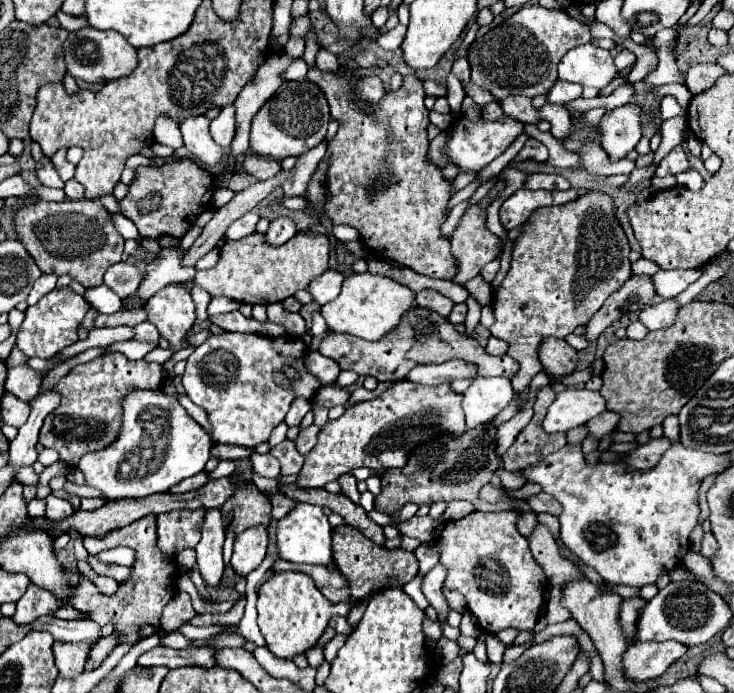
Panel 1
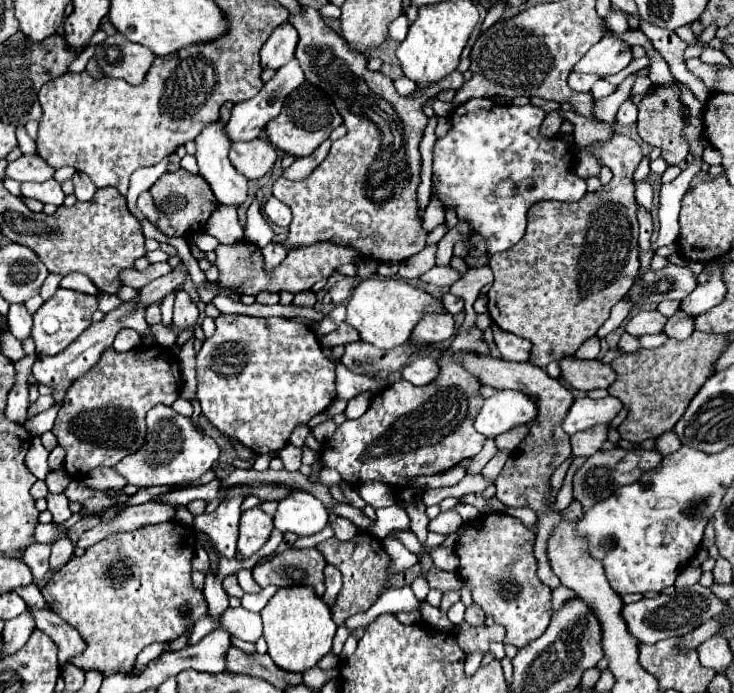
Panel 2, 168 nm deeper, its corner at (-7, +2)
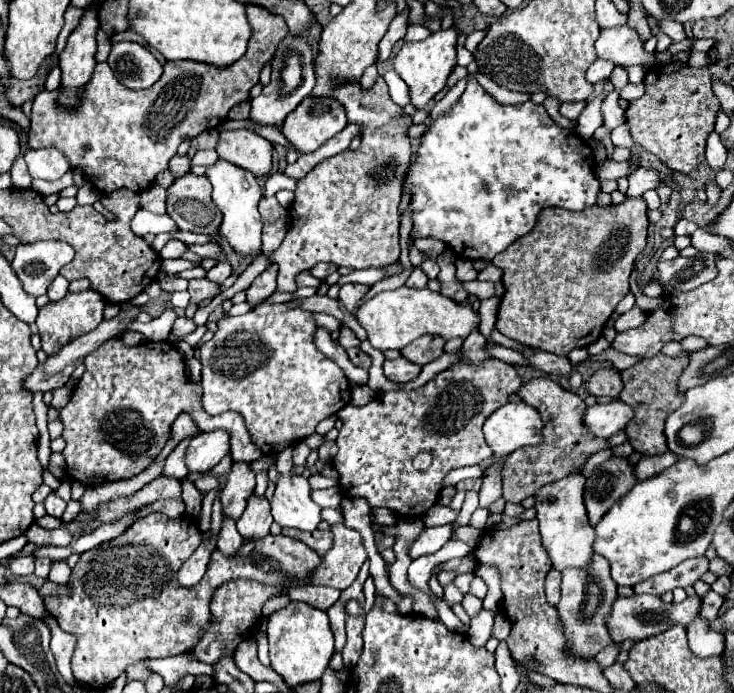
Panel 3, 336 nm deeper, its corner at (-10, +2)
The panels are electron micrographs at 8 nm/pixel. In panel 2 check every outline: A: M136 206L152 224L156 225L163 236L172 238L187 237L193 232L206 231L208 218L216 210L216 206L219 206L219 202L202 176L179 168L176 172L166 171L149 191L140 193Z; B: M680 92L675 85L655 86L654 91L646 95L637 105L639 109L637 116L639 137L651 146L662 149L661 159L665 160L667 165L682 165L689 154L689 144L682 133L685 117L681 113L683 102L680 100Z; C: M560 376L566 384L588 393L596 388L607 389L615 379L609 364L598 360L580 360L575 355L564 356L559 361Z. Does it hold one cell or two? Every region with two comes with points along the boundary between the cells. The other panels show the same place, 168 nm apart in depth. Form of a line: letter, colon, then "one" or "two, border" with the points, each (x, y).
A: two, border (149, 191), (156, 210), (155, 224)
B: one
C: one

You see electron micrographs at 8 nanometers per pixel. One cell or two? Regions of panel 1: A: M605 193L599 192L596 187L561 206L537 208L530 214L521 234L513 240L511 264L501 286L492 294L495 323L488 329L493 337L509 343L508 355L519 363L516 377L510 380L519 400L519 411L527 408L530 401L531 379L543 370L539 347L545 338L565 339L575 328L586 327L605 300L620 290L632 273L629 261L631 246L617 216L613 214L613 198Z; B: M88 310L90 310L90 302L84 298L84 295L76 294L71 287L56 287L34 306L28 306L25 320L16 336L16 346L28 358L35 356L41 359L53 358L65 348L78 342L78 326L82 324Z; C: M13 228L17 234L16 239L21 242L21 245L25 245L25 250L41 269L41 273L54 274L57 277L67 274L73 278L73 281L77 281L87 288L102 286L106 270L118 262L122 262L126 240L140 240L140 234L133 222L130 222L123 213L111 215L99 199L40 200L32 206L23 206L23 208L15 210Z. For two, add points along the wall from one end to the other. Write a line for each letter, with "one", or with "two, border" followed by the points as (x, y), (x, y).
A: one
B: one
C: two, border (112, 215), (112, 222), (116, 229), (126, 239)

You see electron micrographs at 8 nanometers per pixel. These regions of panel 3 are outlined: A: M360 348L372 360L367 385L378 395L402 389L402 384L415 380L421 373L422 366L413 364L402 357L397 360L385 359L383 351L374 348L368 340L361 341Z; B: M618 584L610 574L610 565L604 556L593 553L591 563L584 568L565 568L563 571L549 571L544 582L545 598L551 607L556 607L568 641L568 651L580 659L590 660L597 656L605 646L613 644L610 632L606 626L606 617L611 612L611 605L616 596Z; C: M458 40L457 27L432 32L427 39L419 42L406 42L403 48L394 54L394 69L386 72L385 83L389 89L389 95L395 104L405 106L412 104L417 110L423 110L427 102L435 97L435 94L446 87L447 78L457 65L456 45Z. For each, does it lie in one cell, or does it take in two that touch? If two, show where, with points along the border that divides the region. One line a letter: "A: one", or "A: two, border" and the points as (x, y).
A: two, border (386, 359), (382, 362), (383, 374), (388, 379), (401, 385)
B: two, border (562, 571), (559, 589), (557, 606)
C: two, border (394, 68), (396, 74), (406, 85), (410, 102)

